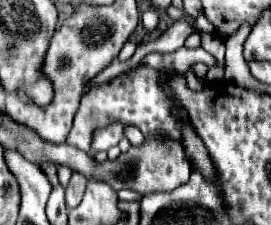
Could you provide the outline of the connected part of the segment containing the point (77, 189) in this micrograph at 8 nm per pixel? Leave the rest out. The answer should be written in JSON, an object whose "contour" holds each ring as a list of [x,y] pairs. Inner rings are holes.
{"contour":[[[73,174],[71,180],[69,180],[69,186],[67,186],[67,206],[69,208],[75,208],[81,204],[81,198],[85,194],[85,178],[81,174]]]}

